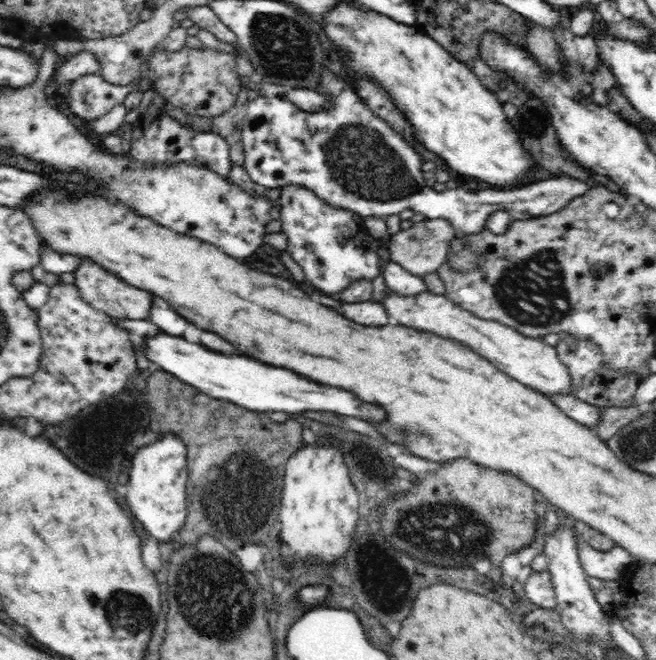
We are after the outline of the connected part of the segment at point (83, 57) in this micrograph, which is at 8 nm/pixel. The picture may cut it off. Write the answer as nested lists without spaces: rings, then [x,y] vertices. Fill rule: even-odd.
[[[82,50],[78,54],[69,56],[62,66],[57,67],[51,77],[51,81],[57,86],[66,86],[66,84],[74,83],[80,78],[90,75],[100,74],[100,63],[98,59],[87,50]]]

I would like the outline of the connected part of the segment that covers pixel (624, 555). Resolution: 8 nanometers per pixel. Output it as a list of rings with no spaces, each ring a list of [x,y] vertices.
[[[581,542],[578,547],[579,561],[591,578],[617,580],[625,576],[627,566],[633,556],[625,548],[616,546],[609,551],[599,551]]]

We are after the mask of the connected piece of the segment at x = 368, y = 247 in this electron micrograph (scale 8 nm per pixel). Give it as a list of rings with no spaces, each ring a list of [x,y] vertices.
[[[295,184],[282,186],[275,206],[280,209],[278,223],[282,227],[282,232],[288,235],[286,251],[304,271],[305,280],[314,284],[316,288],[320,288],[322,292],[328,292],[328,294],[339,293],[355,280],[368,279],[372,281],[376,276],[383,275],[384,265],[378,262],[378,256],[376,256],[379,240],[368,234],[368,230],[363,223],[364,218],[361,216],[347,209],[330,207],[324,201],[320,201],[320,198],[311,190]]]

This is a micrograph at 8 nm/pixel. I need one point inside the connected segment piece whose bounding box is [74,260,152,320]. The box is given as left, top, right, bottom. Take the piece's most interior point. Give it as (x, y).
(101, 290)

